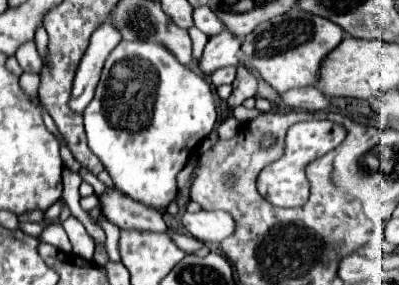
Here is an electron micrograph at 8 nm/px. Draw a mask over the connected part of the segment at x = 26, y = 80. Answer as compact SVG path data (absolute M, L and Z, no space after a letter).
M23 72L21 74L21 88L31 94L31 96L37 96L37 88L39 88L39 76L33 74L33 72Z

